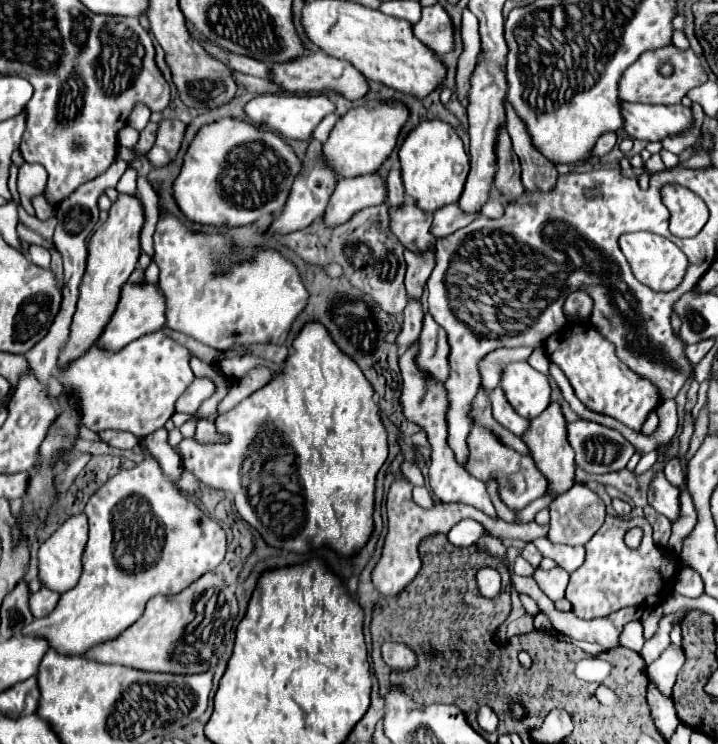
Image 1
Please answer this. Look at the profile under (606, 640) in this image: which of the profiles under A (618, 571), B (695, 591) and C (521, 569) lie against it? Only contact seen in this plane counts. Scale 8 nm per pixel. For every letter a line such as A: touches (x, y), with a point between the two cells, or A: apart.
A: touches (604, 616)
B: apart
C: touches (521, 576)

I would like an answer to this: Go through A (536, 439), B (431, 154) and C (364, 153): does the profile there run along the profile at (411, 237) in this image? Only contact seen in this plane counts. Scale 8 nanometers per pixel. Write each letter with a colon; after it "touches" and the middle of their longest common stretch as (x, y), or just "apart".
A: apart
B: touches (419, 207)
C: apart

